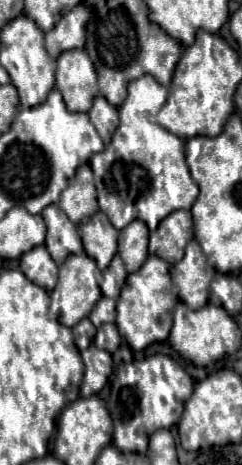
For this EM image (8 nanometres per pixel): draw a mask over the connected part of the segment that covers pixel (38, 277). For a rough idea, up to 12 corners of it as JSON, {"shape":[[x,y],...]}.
{"shape":[[43,245],[23,253],[19,269],[51,291],[57,265]]}

